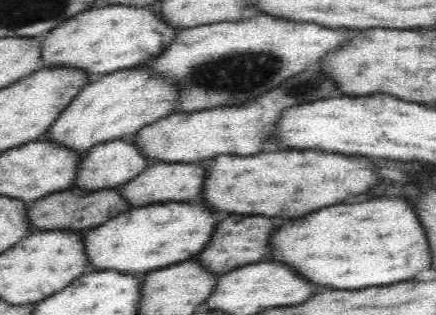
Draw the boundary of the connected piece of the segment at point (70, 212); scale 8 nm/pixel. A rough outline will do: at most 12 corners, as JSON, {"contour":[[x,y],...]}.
{"contour":[[79,187],[29,206],[33,230],[89,230],[133,206],[116,187]]}

